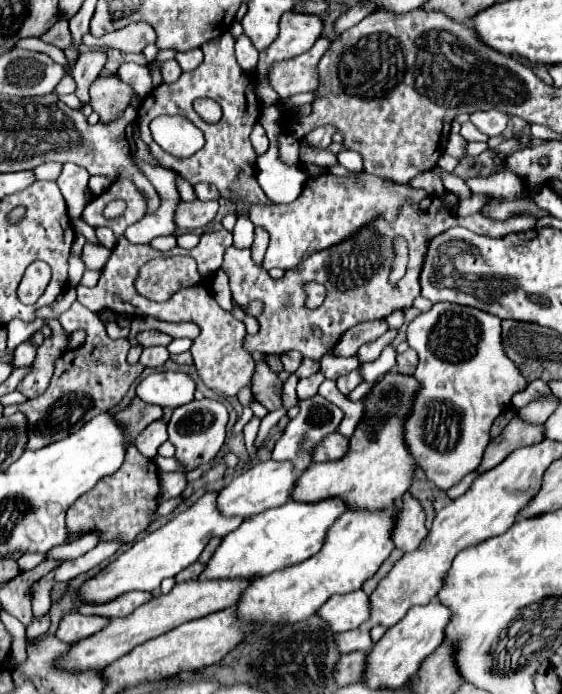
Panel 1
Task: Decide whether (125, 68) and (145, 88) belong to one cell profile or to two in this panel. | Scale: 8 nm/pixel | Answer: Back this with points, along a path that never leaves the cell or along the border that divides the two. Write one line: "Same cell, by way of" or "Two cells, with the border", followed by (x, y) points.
Same cell, by way of (141, 73)

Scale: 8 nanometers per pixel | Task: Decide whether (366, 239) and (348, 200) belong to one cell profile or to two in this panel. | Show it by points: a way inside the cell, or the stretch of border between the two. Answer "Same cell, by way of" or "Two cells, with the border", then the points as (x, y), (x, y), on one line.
Two cells, with the border (327, 249), (335, 247), (345, 240), (352, 239), (364, 227), (376, 222), (376, 219), (382, 218), (393, 223), (393, 220), (396, 220), (399, 215)

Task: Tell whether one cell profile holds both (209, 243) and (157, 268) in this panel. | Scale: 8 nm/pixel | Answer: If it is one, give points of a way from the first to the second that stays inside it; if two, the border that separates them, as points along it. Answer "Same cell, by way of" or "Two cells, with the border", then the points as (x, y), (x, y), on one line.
Two cells, with the border (168, 254), (169, 256), (185, 255), (194, 258), (196, 260), (198, 271), (200, 272), (202, 280)

